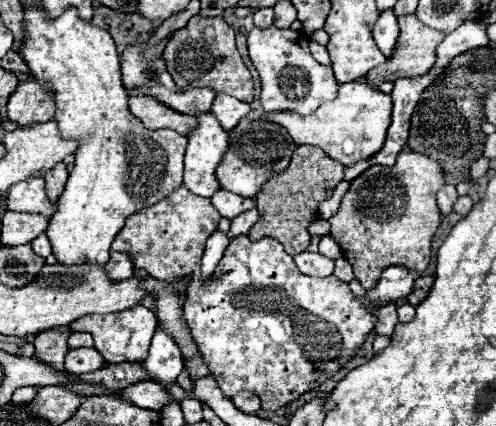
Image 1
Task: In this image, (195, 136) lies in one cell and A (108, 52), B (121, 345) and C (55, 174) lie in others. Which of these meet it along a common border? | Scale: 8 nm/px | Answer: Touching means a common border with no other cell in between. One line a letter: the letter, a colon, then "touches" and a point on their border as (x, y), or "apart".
A: touches (183, 158)
B: apart
C: apart

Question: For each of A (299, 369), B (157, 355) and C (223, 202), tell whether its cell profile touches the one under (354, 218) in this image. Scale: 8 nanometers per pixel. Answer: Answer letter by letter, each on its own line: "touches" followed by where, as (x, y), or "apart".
A: touches (396, 266)
B: apart
C: apart

